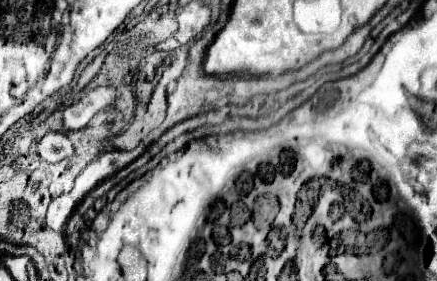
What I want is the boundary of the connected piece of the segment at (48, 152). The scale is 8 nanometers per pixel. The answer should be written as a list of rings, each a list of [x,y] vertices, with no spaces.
[[[49,131],[37,143],[37,151],[49,163],[57,163],[61,159],[75,155],[75,147],[73,147],[73,143],[65,131]]]

